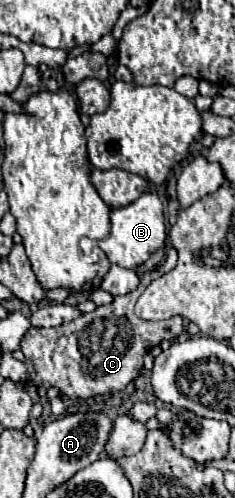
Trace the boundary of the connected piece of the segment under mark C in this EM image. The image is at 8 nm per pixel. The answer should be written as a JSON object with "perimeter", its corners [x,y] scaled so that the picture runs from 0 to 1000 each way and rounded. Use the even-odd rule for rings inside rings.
{"perimeter":[[[609,550],[583,582],[489,594],[472,610],[413,614],[396,627],[345,631],[294,651],[209,663],[132,655],[89,683],[123,763],[157,775],[251,775],[260,791],[311,803],[370,803],[387,795],[523,783],[566,759],[591,755],[609,715],[651,695],[702,679],[736,683],[779,667],[779,643],[762,635],[685,647],[626,647],[566,627],[617,570],[660,562],[660,554],[677,550]]]}

